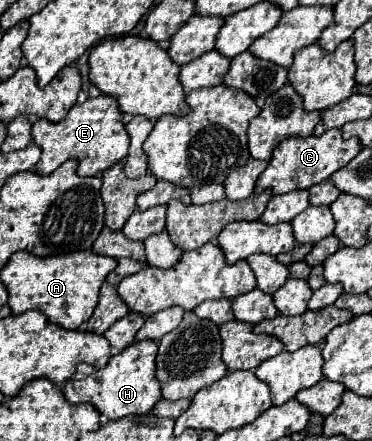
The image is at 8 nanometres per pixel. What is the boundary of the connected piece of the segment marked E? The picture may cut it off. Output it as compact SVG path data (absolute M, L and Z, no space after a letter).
M111 95L89 97L81 105L73 105L67 117L61 123L47 123L45 119L37 119L33 123L33 143L41 147L41 159L35 165L35 171L47 175L55 171L67 159L79 161L79 175L101 175L101 171L125 159L129 149L129 135L123 125L123 113L117 107L117 99Z

